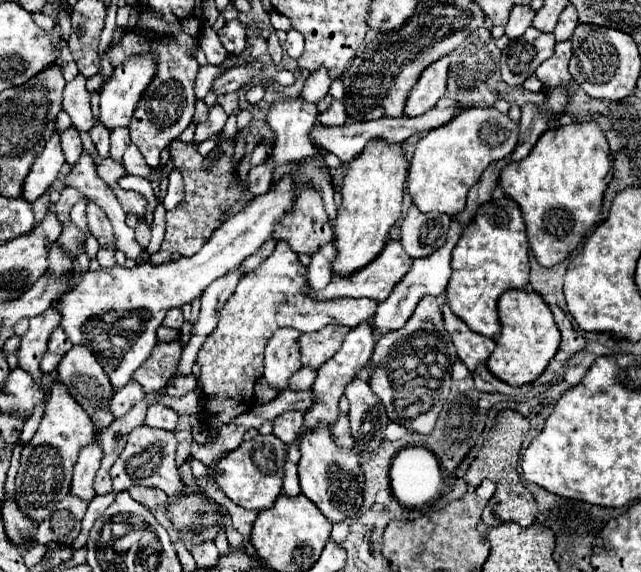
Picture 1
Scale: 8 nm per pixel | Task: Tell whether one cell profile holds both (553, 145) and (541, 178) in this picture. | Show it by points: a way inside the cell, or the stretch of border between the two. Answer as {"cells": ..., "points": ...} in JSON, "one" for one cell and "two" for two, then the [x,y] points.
{"cells":"one","points":[[549,165]]}

